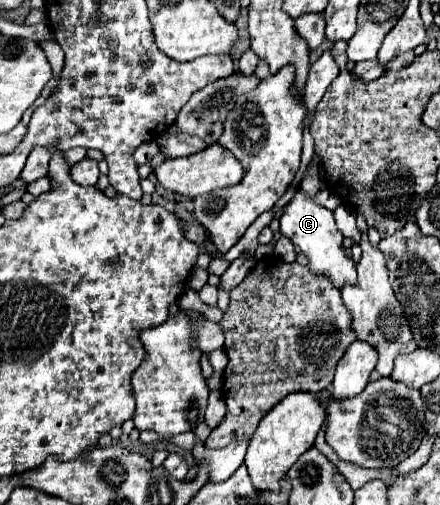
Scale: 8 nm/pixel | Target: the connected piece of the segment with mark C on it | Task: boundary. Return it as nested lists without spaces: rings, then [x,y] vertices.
[[[296,192],[296,196],[284,206],[284,214],[280,218],[280,232],[302,250],[302,254],[308,258],[308,268],[318,274],[326,274],[334,282],[334,286],[342,288],[346,282],[356,282],[356,266],[342,250],[344,236],[336,228],[334,212],[320,206],[316,202],[316,196]]]

